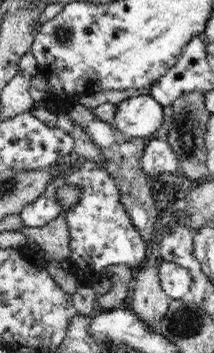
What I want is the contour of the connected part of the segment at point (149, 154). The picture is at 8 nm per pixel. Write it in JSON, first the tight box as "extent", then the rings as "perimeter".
{"extent":[140,138,179,181],"perimeter":[[[159,138],[144,146],[140,166],[149,181],[164,172],[169,172],[171,176],[179,172],[179,161],[173,148],[168,141],[162,142]]]}

